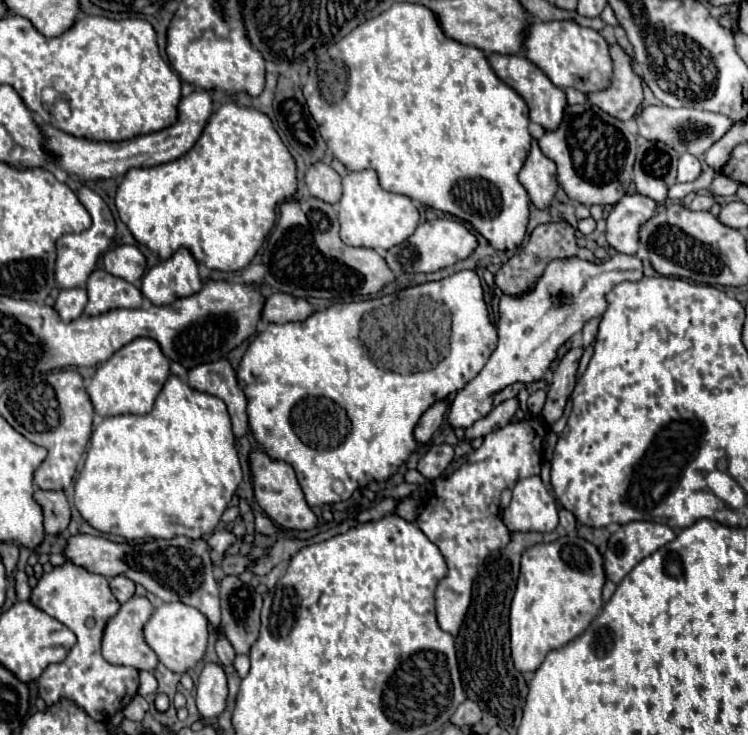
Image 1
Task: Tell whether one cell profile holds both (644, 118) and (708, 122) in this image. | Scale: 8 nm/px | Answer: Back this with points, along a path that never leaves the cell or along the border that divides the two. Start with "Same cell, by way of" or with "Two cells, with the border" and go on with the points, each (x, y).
Same cell, by way of (696, 114)

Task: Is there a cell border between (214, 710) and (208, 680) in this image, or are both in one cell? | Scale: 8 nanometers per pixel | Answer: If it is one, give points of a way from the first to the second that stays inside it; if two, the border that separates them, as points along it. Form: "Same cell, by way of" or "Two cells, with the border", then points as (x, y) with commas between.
Same cell, by way of (209, 707)

